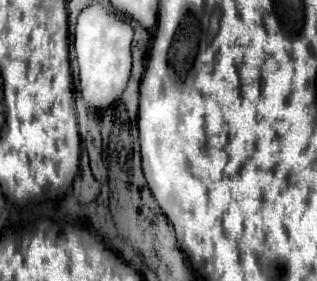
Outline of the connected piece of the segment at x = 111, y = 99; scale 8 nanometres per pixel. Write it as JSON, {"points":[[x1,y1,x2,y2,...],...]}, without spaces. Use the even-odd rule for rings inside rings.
{"points":[[100,4,88,6,80,12,74,34,74,50,80,68,80,96,90,108,102,112,122,96,132,68,132,36,132,26,122,16,104,10]]}

